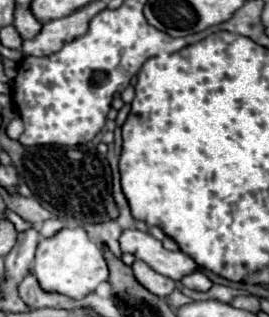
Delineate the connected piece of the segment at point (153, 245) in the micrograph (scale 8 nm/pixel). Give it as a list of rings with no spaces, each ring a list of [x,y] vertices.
[[[125,231],[119,239],[123,253],[133,253],[135,259],[145,261],[157,273],[181,281],[183,277],[199,271],[199,265],[181,251],[167,251],[161,241],[143,231]]]

